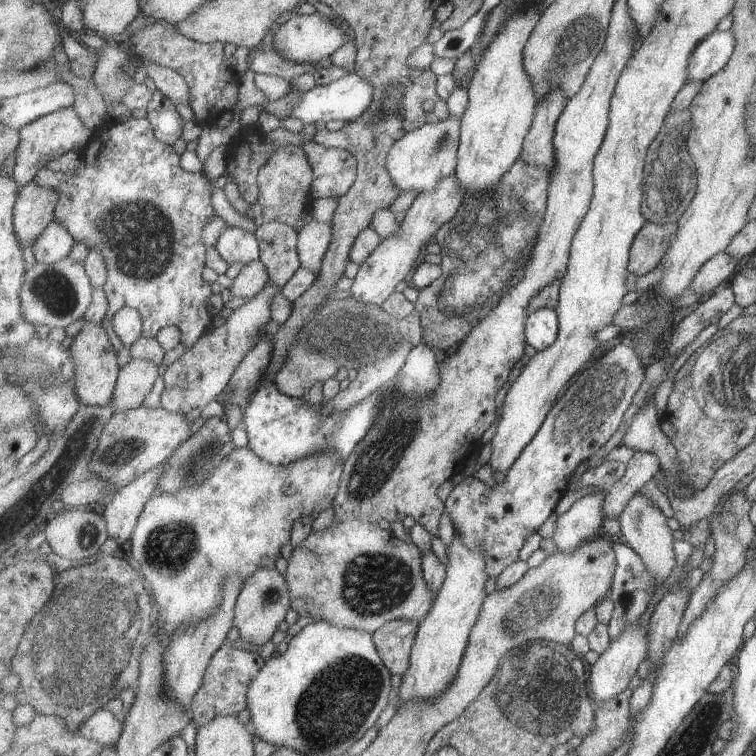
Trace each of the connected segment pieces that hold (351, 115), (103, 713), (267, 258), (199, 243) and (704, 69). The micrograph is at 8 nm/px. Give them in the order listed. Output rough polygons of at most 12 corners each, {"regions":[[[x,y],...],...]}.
{"regions":[[[355,72],[305,91],[289,112],[305,124],[357,120],[375,86]],[[102,708],[80,733],[103,746],[116,746],[124,723]],[[279,221],[254,232],[279,292],[302,267],[299,231]],[[148,117],[101,130],[79,174],[39,170],[56,220],[108,268],[113,330],[208,332],[213,181]],[[731,29],[715,31],[689,60],[689,82],[705,84],[733,56]]]}

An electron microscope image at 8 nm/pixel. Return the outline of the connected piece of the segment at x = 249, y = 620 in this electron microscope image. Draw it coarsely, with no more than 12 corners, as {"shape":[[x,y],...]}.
{"shape":[[261,568],[244,582],[235,626],[263,647],[291,610],[287,579]]}

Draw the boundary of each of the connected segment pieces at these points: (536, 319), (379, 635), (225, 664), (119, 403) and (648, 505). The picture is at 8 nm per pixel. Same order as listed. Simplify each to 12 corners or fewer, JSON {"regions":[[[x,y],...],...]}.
{"regions":[[[556,310],[531,313],[526,341],[537,352],[555,344],[559,333]],[[397,619],[374,632],[392,674],[403,676],[420,621]],[[223,645],[193,697],[200,727],[247,709],[246,694],[267,661]],[[131,358],[111,405],[141,408],[159,377],[154,362]],[[635,494],[620,518],[622,535],[657,580],[677,568],[667,516]]]}

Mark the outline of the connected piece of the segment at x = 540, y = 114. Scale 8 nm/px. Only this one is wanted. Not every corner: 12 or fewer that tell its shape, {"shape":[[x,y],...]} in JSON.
{"shape":[[553,90],[538,102],[525,138],[527,164],[557,166],[556,124],[569,98]]}

